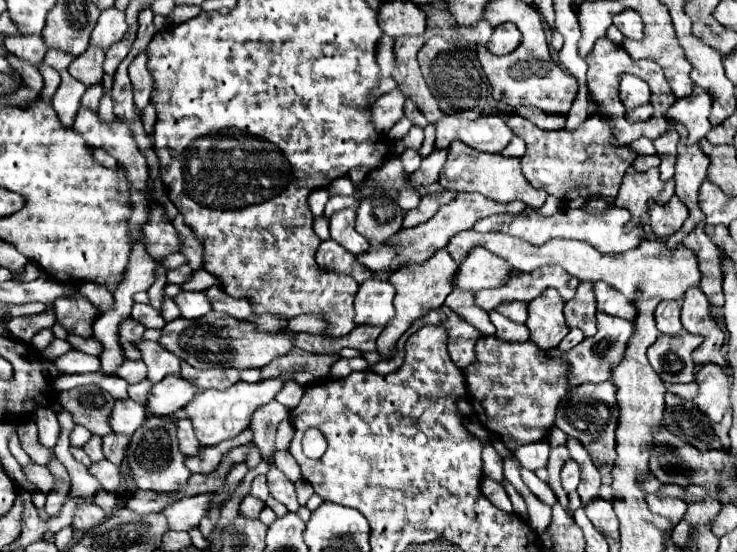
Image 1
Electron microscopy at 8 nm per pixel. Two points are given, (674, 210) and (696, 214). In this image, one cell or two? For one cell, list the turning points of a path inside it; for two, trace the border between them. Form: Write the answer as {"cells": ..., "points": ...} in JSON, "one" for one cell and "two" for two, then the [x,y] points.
{"cells":"two","points":[[664,240],[666,238],[669,238],[671,235],[674,235],[684,225],[684,222],[688,220],[689,216],[687,206],[675,194]]}

